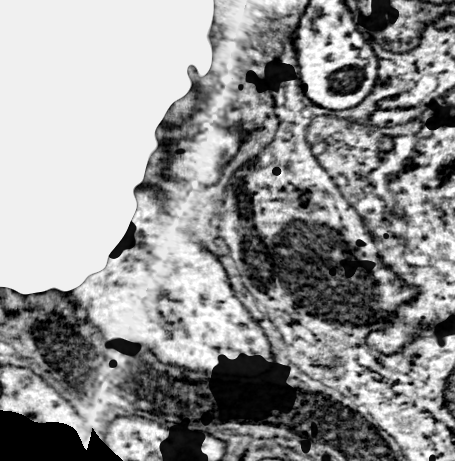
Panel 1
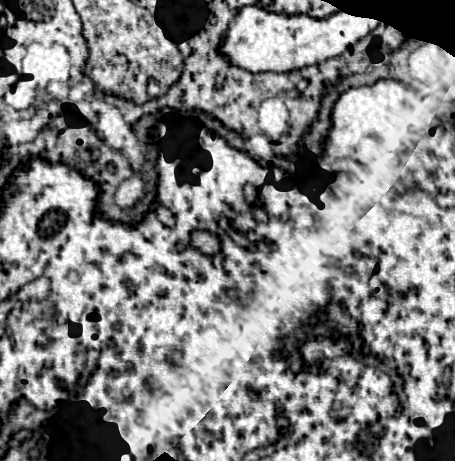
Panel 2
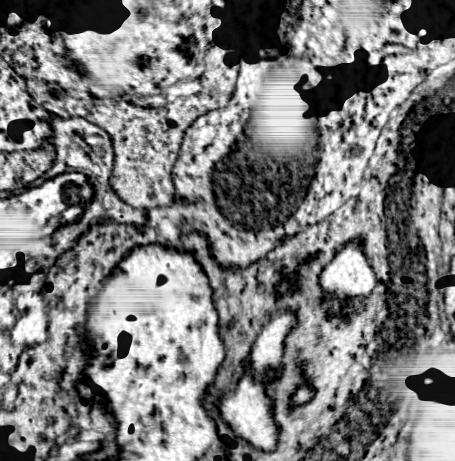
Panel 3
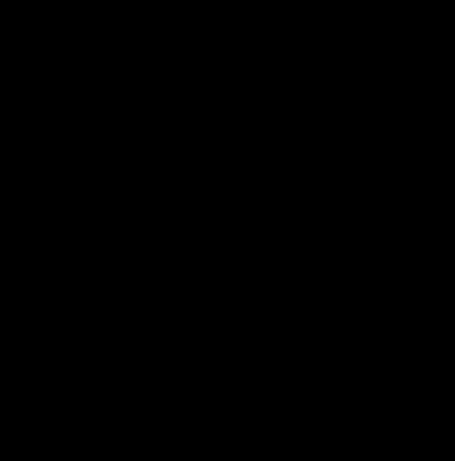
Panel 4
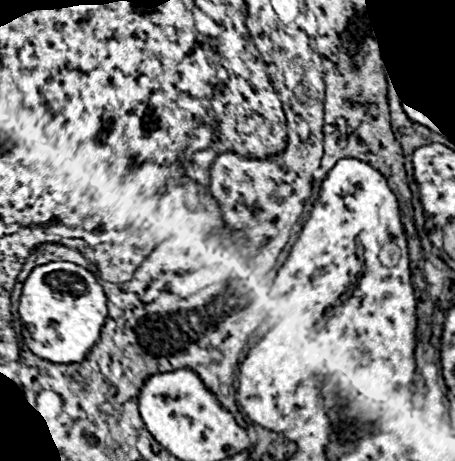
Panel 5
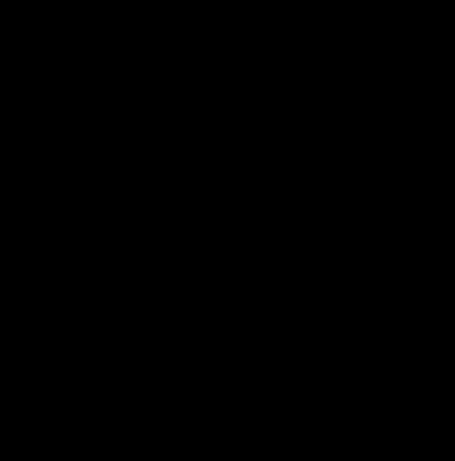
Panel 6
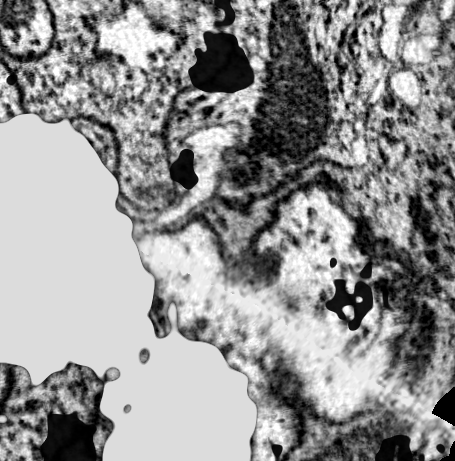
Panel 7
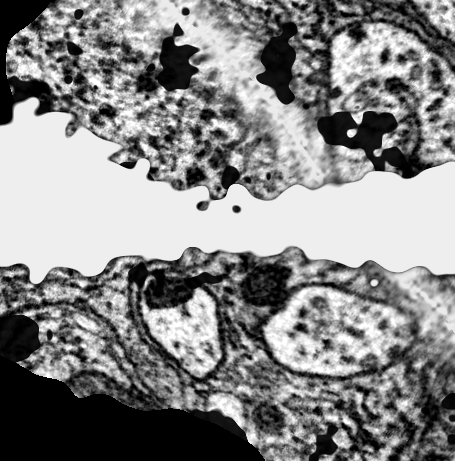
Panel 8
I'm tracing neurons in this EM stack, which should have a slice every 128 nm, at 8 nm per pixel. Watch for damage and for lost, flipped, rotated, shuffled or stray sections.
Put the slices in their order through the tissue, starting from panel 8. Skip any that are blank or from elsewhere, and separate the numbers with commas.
8, 5, 1, 3, 7, 2

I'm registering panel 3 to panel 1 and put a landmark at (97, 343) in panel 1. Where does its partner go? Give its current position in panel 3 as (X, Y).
(352, 389)

